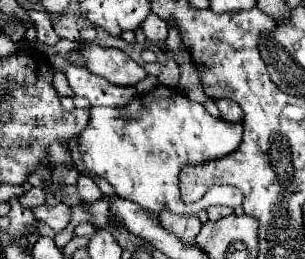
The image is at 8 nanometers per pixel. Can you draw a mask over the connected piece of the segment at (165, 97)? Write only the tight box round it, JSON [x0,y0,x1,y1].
[78,85,242,215]

